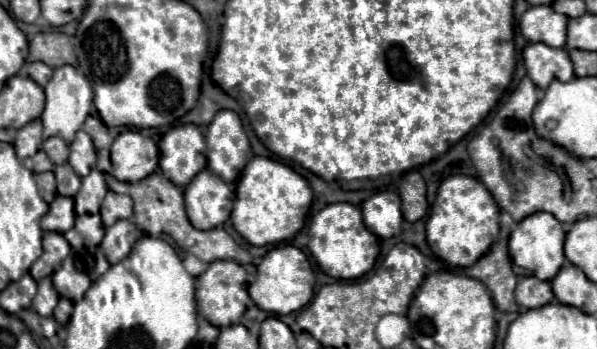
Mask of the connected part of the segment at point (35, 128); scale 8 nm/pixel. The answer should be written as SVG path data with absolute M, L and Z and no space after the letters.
M32 120L30 124L26 124L24 128L20 128L16 132L16 154L20 158L30 158L40 150L42 144L42 122L40 120Z

